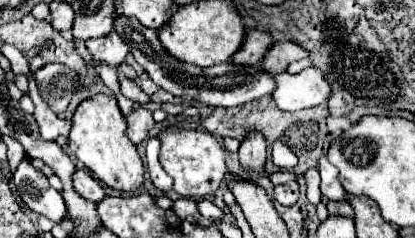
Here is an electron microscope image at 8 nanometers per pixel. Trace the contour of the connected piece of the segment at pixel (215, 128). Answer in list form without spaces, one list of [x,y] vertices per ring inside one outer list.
[[[265,95],[261,99],[249,101],[245,105],[239,107],[215,107],[213,113],[201,121],[201,125],[215,137],[233,137],[239,143],[251,133],[257,131],[265,137],[267,141],[267,163],[265,163],[265,171],[273,173],[279,171],[279,167],[275,167],[275,163],[271,161],[271,145],[275,141],[283,141],[285,145],[289,145],[293,149],[293,153],[299,157],[299,163],[295,167],[295,173],[305,173],[311,167],[317,167],[319,157],[323,155],[323,143],[327,137],[327,125],[325,125],[325,117],[329,115],[327,105],[317,105],[317,107],[309,107],[309,109],[301,109],[301,111],[293,111],[293,113],[285,113],[275,109],[275,105],[271,105],[271,97]]]

